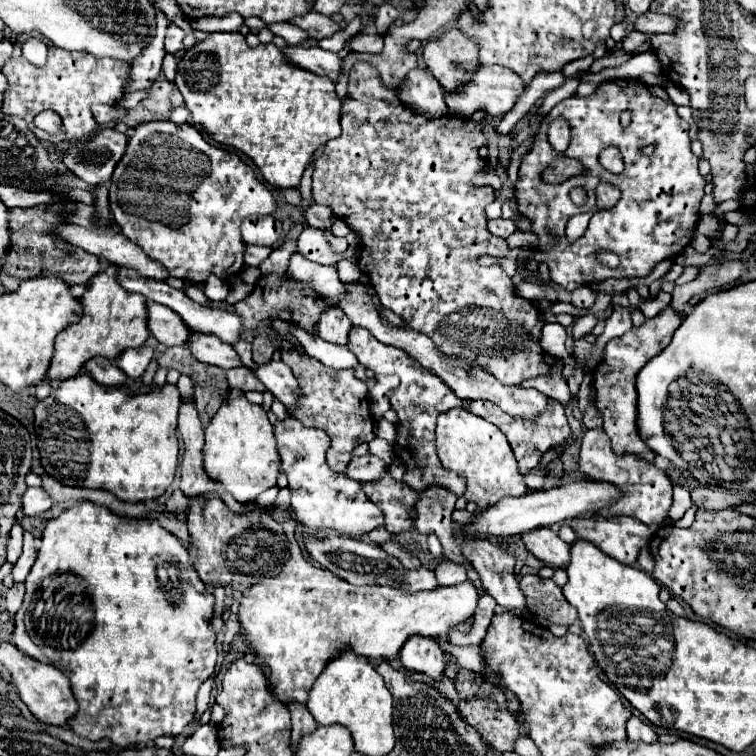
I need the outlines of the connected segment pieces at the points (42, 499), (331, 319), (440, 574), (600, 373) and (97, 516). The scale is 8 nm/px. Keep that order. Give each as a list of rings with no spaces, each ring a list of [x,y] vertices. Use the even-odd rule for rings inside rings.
[[[28,487],[26,493],[22,495],[20,507],[26,517],[40,517],[48,509],[60,507],[60,503],[56,503],[42,487]]]
[[[326,309],[318,323],[318,335],[328,343],[348,345],[348,335],[352,327],[352,321],[340,309]]]
[[[442,561],[436,569],[434,569],[440,585],[460,585],[466,581],[466,569],[462,569],[462,565],[456,565],[452,561]]]
[[[670,307],[662,309],[656,317],[646,319],[640,327],[632,327],[618,339],[612,339],[606,349],[602,363],[594,369],[594,389],[596,389],[596,407],[604,417],[604,429],[614,445],[614,453],[642,453],[646,461],[654,461],[654,453],[638,437],[636,429],[636,375],[638,371],[656,357],[672,339],[674,331],[680,325],[680,315]]]
[[[78,501],[74,507],[60,513],[60,517],[50,519],[46,523],[46,529],[42,535],[42,547],[38,551],[38,557],[36,557],[36,563],[34,563],[30,575],[26,577],[24,603],[16,613],[16,623],[20,629],[14,629],[14,645],[24,655],[34,657],[36,661],[48,661],[48,663],[56,665],[70,679],[74,697],[80,703],[80,715],[74,719],[74,731],[90,741],[110,739],[114,745],[130,747],[136,743],[154,741],[156,737],[162,737],[162,735],[182,733],[182,729],[194,719],[196,695],[198,695],[200,685],[216,669],[216,657],[218,657],[216,633],[210,629],[210,621],[214,617],[214,595],[208,589],[208,585],[202,583],[202,579],[194,571],[192,563],[186,561],[186,553],[188,553],[186,547],[182,547],[182,557],[174,557],[174,561],[170,561],[170,573],[158,571],[158,565],[166,565],[166,549],[158,549],[158,545],[180,545],[180,541],[172,533],[168,533],[162,525],[150,525],[150,521],[138,521],[138,519],[122,521],[122,517],[114,517],[114,513],[106,507],[94,505],[90,501]],[[162,585],[166,587],[170,601],[176,601],[174,585],[182,585],[182,601],[178,601],[178,605],[170,605],[170,601],[166,601],[166,593],[162,593]]]

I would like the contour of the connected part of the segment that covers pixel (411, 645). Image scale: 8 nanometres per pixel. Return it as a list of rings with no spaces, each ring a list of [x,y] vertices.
[[[410,637],[410,641],[406,641],[406,645],[402,647],[400,661],[408,671],[424,673],[434,683],[442,679],[446,667],[444,651],[432,637]]]

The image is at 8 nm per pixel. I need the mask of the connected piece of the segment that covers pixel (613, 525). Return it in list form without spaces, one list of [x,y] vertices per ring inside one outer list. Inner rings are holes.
[[[588,517],[588,519],[570,519],[572,529],[580,539],[594,543],[606,555],[614,557],[624,565],[634,565],[638,551],[648,543],[650,529],[632,517]]]

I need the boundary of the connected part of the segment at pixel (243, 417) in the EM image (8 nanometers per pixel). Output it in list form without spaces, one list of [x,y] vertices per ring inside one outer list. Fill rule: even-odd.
[[[246,397],[226,401],[220,405],[210,425],[204,429],[204,435],[204,471],[212,481],[222,483],[238,503],[250,503],[262,491],[276,485],[280,457],[276,449],[274,429],[260,405],[250,403]]]

